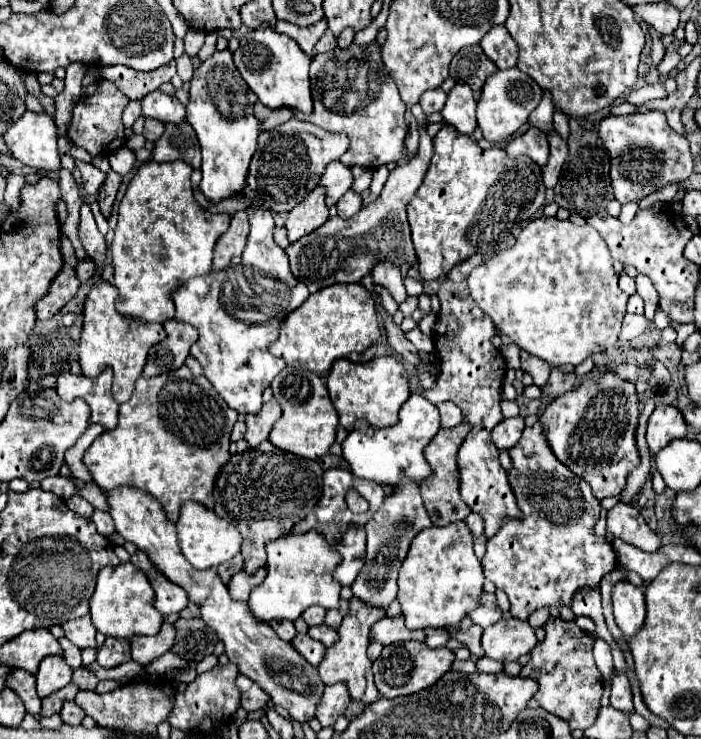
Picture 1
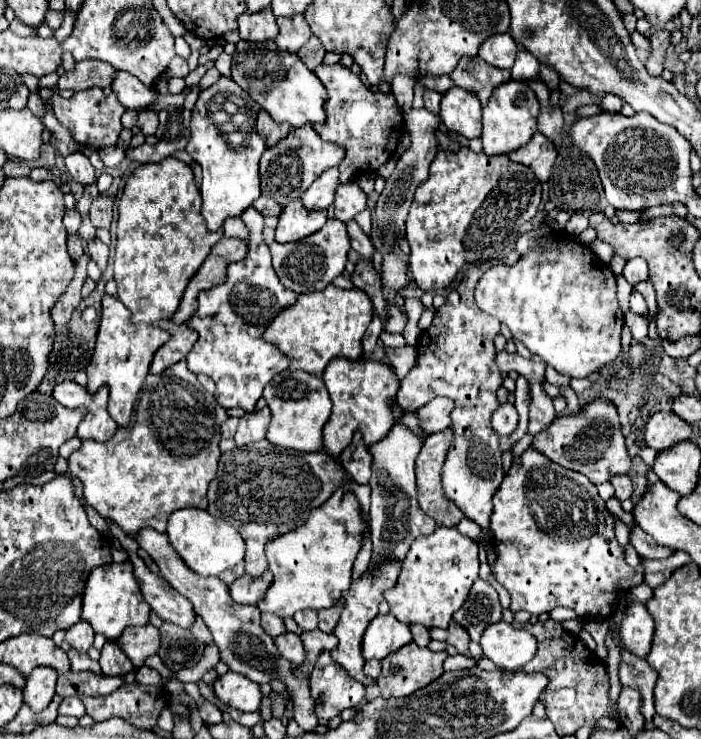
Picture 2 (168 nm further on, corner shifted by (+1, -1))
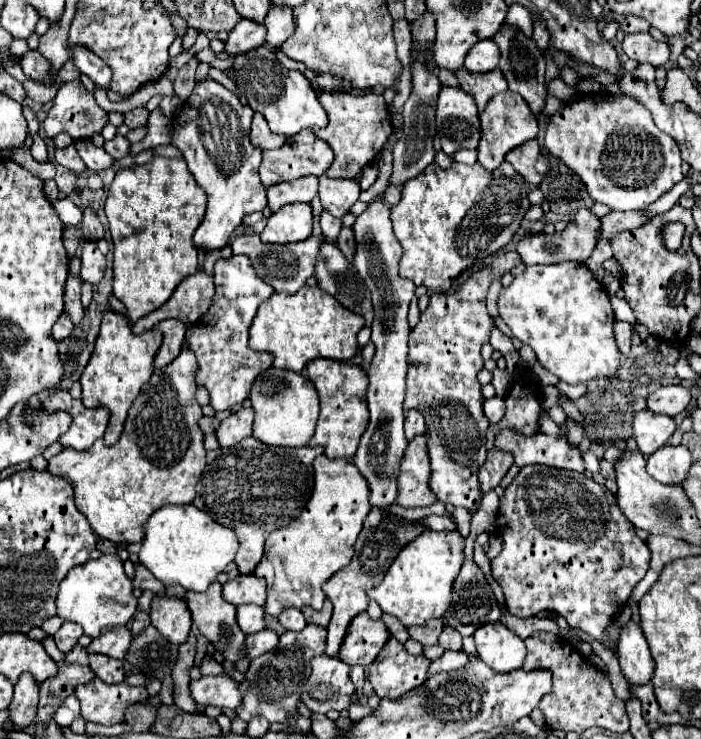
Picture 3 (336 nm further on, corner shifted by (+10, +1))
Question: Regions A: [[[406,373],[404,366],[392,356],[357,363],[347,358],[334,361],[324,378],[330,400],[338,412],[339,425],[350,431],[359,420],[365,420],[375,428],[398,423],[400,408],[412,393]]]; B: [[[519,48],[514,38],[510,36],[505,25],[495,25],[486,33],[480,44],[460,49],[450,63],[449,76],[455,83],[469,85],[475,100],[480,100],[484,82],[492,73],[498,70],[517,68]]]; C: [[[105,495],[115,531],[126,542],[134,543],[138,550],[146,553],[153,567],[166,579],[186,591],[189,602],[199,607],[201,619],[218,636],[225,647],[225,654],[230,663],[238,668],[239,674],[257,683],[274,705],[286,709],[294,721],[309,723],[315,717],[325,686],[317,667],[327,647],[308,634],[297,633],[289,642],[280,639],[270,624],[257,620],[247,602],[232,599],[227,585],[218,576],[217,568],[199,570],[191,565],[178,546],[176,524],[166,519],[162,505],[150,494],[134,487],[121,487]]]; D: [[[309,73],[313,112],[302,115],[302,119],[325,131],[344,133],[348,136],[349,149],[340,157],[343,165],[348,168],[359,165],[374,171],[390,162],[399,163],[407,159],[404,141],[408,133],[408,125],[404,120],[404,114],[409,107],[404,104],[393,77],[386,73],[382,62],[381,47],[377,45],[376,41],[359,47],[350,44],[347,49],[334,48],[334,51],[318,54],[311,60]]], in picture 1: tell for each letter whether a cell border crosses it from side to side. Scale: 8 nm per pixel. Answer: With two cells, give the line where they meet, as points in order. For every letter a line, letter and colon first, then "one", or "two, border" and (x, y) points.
A: one
B: two, border (480, 44), (481, 50), (498, 69)
C: two, border (288, 642), (302, 656), (316, 668)
D: one

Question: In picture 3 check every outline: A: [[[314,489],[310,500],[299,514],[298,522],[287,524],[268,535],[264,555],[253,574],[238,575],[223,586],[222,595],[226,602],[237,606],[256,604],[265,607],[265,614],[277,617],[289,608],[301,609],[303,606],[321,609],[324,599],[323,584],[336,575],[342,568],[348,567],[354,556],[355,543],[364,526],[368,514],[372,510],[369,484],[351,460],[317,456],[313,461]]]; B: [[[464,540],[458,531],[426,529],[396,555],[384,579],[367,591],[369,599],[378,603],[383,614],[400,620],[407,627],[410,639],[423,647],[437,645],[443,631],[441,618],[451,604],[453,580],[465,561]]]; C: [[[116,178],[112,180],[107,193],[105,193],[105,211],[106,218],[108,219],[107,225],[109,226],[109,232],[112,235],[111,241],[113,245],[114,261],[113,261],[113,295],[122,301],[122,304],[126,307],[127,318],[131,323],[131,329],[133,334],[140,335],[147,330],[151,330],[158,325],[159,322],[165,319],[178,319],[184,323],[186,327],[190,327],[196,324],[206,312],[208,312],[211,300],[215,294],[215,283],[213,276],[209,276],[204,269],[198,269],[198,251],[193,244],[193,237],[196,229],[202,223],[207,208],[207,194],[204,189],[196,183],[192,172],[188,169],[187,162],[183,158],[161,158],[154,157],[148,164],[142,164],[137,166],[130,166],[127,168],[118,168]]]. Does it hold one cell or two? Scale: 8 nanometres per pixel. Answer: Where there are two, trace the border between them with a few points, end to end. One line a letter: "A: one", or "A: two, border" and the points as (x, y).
A: two, border (252, 574), (262, 579), (266, 584), (265, 606)
B: two, border (440, 619), (428, 619), (424, 623), (407, 627)
C: two, border (197, 271), (188, 275), (160, 307), (131, 324)

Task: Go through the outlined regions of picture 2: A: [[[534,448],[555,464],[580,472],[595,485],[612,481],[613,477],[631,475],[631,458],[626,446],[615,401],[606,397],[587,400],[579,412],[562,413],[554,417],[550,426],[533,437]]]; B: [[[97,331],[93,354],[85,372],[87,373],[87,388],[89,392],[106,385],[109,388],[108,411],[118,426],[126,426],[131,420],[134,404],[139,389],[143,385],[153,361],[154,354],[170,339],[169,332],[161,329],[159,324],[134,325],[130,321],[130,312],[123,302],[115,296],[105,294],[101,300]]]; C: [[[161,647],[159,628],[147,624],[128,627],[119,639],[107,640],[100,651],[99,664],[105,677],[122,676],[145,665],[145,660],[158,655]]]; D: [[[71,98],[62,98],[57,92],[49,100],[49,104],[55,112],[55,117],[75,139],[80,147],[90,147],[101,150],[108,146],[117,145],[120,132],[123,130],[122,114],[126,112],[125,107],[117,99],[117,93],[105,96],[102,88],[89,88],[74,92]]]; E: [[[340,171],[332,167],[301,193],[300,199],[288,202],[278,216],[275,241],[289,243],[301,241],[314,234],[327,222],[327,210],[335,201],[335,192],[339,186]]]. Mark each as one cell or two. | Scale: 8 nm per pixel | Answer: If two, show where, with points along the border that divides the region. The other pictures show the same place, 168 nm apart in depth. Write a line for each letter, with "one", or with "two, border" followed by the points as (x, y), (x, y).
A: one
B: one
C: two, border (116, 641), (126, 655), (134, 668)
D: one
E: two, border (300, 199), (306, 207), (325, 209)

